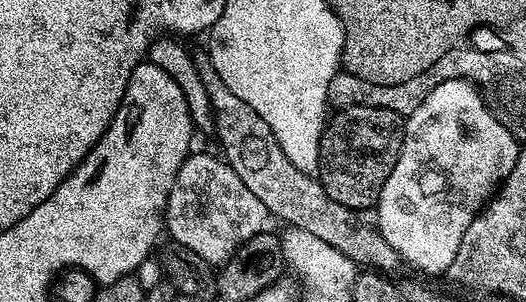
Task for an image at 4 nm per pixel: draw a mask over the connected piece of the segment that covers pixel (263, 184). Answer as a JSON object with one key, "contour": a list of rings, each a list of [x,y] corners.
{"contour":[[[195,52],[193,58],[194,65],[198,68],[198,77],[209,97],[214,117],[214,135],[220,141],[223,158],[233,167],[248,191],[260,199],[267,212],[273,218],[276,216],[288,222],[286,224],[293,228],[306,230],[326,241],[357,266],[390,273],[390,270],[400,265],[398,253],[392,251],[392,247],[383,239],[381,233],[373,226],[359,221],[353,210],[336,203],[327,195],[315,176],[294,167],[276,143],[268,123],[265,123],[248,103],[232,94],[224,79],[220,79],[216,67],[210,62],[209,52]]]}

